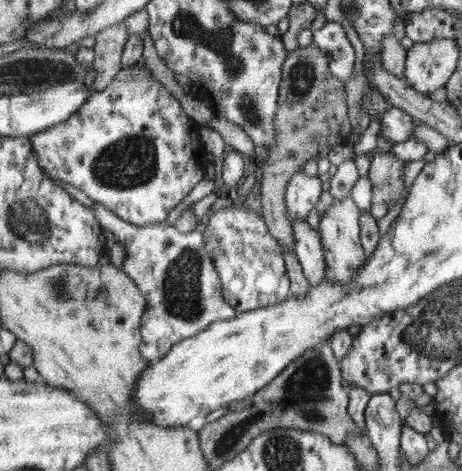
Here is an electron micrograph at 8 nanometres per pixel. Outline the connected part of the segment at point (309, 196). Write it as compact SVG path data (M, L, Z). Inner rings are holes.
M299 169L286 188L286 214L288 219L307 221L311 209L316 206L322 193L322 183L318 176L308 176Z

